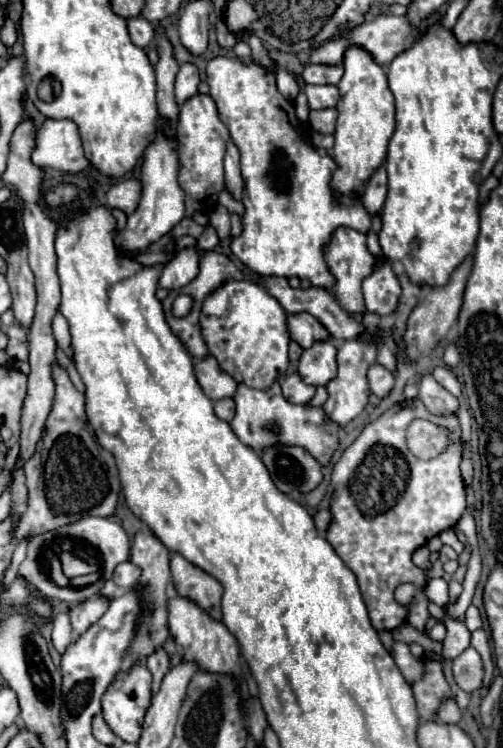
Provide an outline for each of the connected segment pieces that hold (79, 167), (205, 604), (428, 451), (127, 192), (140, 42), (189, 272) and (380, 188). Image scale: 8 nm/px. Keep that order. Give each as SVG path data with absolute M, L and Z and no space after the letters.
M45 119L35 133L31 161L37 167L53 167L65 173L79 173L89 167L83 155L81 137L73 121Z
M173 553L171 557L171 575L173 575L173 585L177 589L177 595L191 599L207 615L221 621L223 587L215 577L195 567L179 553Z
M417 419L407 429L407 447L419 459L433 459L445 451L449 443L449 433L431 421Z
M123 179L107 191L107 205L121 209L127 215L131 215L137 209L139 199L141 199L141 181L139 179Z
M141 15L127 19L127 27L129 27L131 41L133 41L137 47L149 47L149 45L153 43L155 29L153 29L153 25L151 25L149 21L145 21Z
M195 245L179 249L177 255L163 267L157 285L163 289L181 289L189 285L199 273L199 259L201 253Z
M379 167L373 173L371 181L367 183L367 187L361 195L361 203L369 215L377 215L383 209L385 197L387 197L387 173L385 173L385 167Z

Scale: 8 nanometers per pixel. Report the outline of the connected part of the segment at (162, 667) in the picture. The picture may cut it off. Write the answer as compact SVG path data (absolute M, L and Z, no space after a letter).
M157 649L157 653L151 653L147 657L147 667L153 673L153 693L159 691L159 685L169 671L169 655L165 649Z

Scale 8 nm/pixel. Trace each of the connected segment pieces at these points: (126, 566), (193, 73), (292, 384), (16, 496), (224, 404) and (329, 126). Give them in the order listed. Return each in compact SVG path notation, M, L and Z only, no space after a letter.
M131 561L117 565L115 573L113 573L113 581L121 589L133 589L137 585L139 577L141 577L141 569L137 569L137 565L133 565Z
M183 63L175 79L177 105L183 105L189 97L197 95L197 85L199 85L199 69L191 63Z
M291 373L285 379L281 379L281 387L283 387L283 395L287 401L291 403L309 403L315 395L315 387L313 385L305 385L305 381L301 381L299 373Z
M23 467L13 471L11 479L11 515L15 517L15 523L27 509L27 485L25 485L25 473Z
M231 397L215 401L215 415L223 421L231 421L235 417L235 401Z
M321 109L321 111L311 111L309 113L309 123L311 129L323 135L333 135L335 133L335 121L337 121L337 111L335 109Z

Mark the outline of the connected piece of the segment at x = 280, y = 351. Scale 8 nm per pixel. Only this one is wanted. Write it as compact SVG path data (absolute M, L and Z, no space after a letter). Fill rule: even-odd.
M229 279L213 289L203 301L199 325L209 355L213 355L221 369L225 369L237 383L267 389L285 373L289 365L287 315L279 301L259 283L249 279Z

